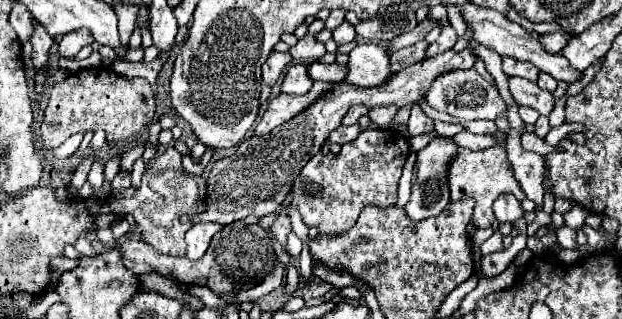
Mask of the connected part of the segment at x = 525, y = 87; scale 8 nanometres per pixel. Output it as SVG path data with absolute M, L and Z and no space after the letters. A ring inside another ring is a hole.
M509 77L509 89L511 89L513 99L515 99L519 105L531 107L531 109L535 109L539 115L545 115L545 117L551 115L551 111L553 111L553 107L555 107L553 93L541 89L537 83L531 83L531 81L521 79L521 77Z

